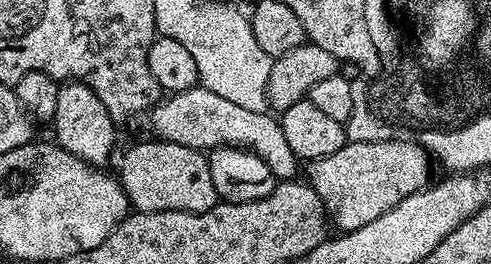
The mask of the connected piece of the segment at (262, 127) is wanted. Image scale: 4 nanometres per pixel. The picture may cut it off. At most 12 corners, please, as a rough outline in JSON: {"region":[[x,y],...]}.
{"region":[[203,86],[152,109],[159,139],[201,150],[247,148],[277,181],[298,157],[279,119]]}

